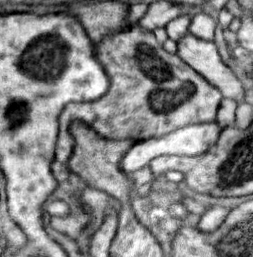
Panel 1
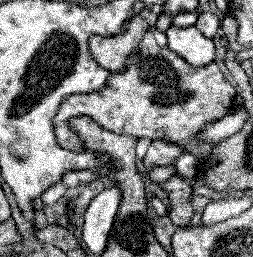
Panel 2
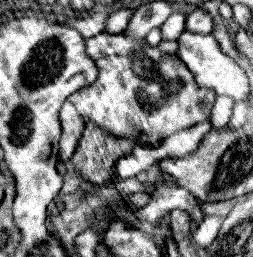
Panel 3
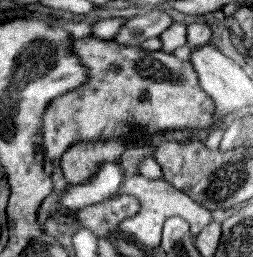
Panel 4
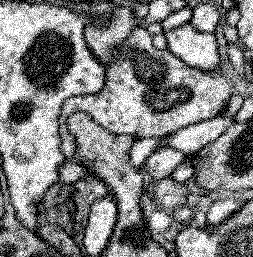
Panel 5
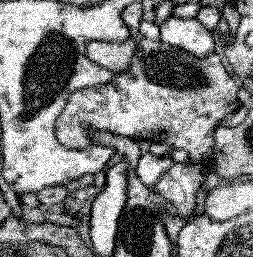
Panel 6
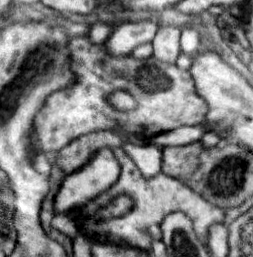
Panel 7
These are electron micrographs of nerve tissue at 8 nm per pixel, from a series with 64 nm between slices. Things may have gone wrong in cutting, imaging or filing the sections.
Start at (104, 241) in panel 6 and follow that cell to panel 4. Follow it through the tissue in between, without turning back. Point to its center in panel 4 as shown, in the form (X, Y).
(86, 245)

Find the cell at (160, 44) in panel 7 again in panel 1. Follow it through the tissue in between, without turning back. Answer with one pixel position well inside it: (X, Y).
(175, 30)

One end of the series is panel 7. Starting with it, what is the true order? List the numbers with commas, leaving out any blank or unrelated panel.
7, 4, 3, 1, 5, 2, 6

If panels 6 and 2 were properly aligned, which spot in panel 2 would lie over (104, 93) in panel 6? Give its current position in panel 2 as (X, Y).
(102, 95)

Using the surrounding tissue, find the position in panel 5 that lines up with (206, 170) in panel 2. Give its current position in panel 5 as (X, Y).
(202, 165)

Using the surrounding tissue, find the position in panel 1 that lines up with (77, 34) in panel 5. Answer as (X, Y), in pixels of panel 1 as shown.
(78, 31)

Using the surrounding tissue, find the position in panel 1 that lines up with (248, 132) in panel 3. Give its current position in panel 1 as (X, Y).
(247, 142)

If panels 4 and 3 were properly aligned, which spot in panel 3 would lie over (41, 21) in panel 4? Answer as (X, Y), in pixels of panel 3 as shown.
(47, 25)

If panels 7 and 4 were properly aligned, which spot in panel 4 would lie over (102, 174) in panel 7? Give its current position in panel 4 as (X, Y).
(98, 185)

